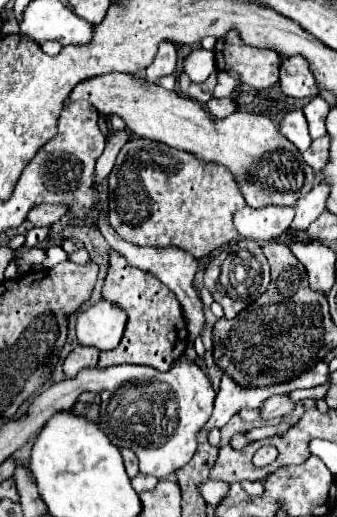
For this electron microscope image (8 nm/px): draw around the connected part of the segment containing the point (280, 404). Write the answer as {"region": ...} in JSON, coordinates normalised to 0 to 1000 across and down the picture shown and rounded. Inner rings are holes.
{"region":[[[825,762],[825,766],[807,766],[807,770],[795,770],[783,778],[783,785],[777,785],[777,809],[783,812],[831,809],[831,805],[861,801],[872,789],[878,789],[878,778],[855,762]]]}

